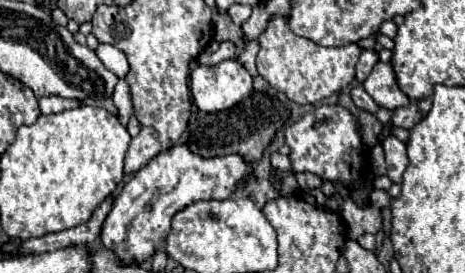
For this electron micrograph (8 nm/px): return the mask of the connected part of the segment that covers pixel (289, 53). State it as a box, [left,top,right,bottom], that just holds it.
[257,16,361,104]

